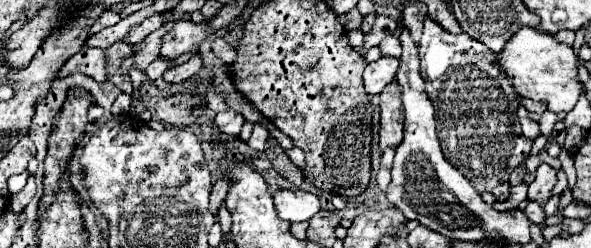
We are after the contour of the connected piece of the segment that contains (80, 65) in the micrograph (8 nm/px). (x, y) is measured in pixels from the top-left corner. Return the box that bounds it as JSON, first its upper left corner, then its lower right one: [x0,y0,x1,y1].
[58,45,108,81]

